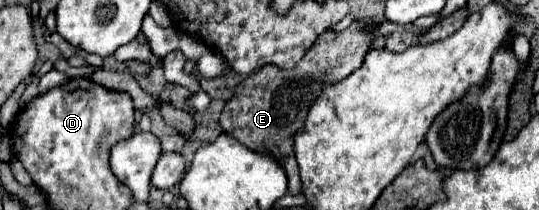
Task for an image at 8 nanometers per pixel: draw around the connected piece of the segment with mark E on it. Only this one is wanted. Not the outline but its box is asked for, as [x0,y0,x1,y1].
[220,19,380,193]

